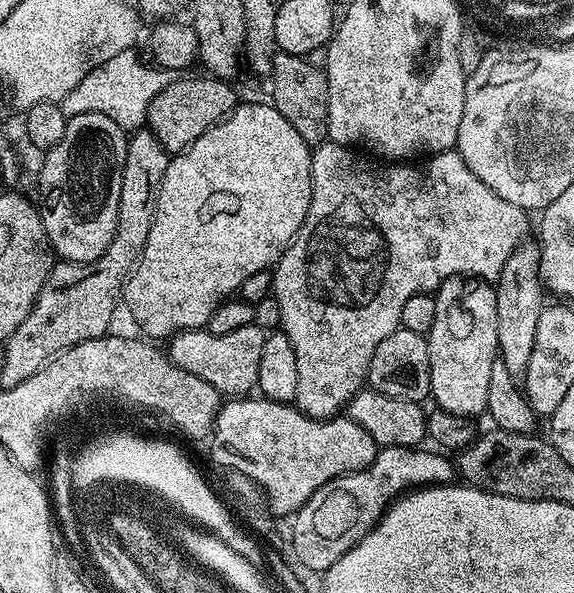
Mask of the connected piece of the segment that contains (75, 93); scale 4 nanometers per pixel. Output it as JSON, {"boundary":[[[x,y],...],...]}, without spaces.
{"boundary":[[[128,50],[113,56],[99,68],[92,69],[67,94],[59,105],[66,117],[85,114],[103,114],[115,120],[124,130],[135,130],[144,125],[151,100],[165,87],[177,81],[181,74],[177,70],[164,70],[161,67],[142,62]]]}

